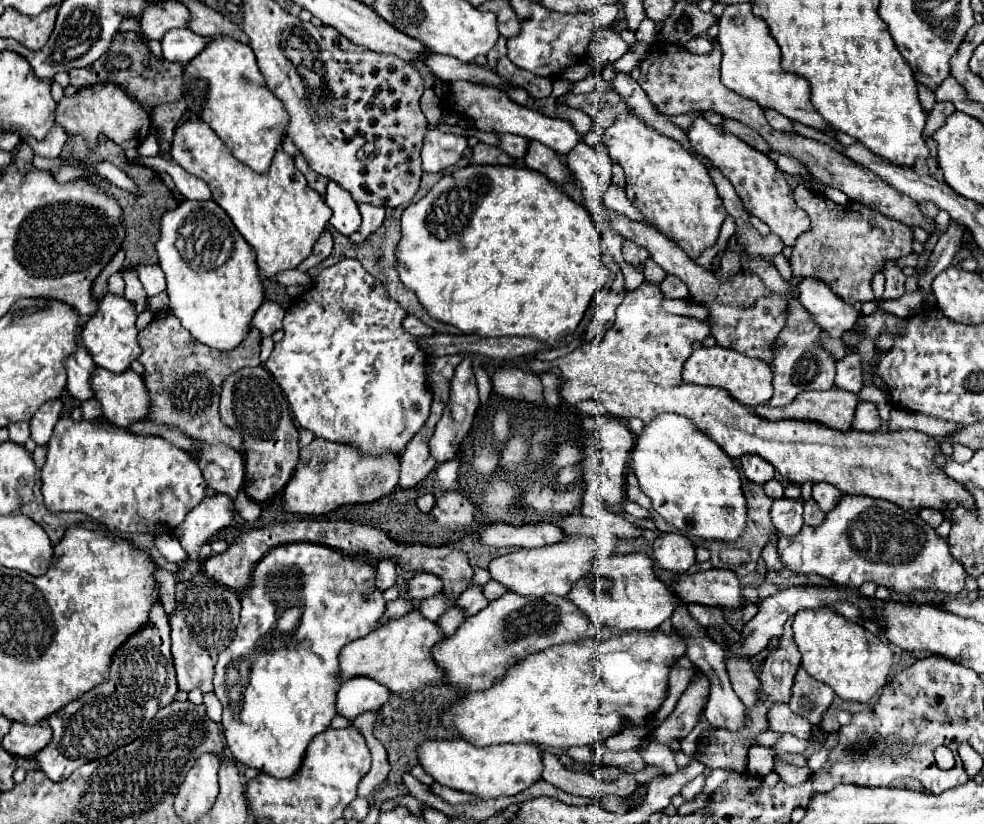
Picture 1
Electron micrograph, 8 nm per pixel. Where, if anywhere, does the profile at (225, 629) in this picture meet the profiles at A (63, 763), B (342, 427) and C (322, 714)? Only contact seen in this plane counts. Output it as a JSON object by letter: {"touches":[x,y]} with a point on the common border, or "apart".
{"A":{"touches":[171,654]},"B":"apart","C":{"touches":[231,641]}}

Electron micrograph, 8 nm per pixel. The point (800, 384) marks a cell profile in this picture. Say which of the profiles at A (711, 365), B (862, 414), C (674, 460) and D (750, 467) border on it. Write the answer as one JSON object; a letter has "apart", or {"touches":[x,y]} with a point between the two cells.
{"A":{"touches":[772,384]},"B":"apart","C":"apart","D":"apart"}

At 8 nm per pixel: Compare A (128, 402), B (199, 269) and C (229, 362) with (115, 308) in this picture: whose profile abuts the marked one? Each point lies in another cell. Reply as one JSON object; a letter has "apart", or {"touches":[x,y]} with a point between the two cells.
{"A":{"touches":[111,371]},"B":"apart","C":{"touches":[139,345]}}

